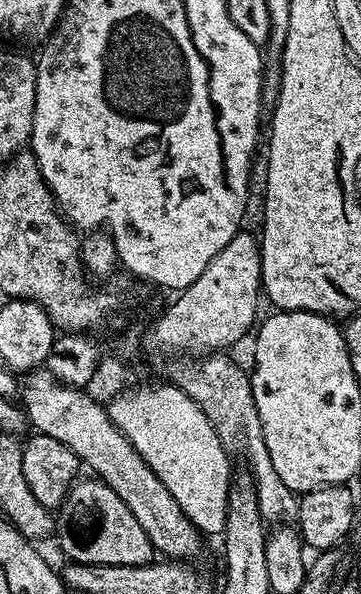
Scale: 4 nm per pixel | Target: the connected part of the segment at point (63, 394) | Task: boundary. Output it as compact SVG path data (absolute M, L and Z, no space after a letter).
M44 368L33 370L25 379L20 387L19 402L25 411L28 425L32 429L34 426L37 434L55 436L55 440L59 440L59 444L67 444L67 448L71 448L71 452L75 452L78 460L84 465L86 462L94 470L90 471L100 481L106 482L111 488L111 492L115 492L115 496L119 496L119 500L123 500L123 504L127 504L127 508L131 508L135 520L139 520L139 528L143 528L143 532L147 532L153 549L158 555L169 560L193 560L193 557L201 550L202 535L197 527L191 524L191 520L185 515L183 508L179 508L179 500L175 500L175 496L171 496L171 492L167 492L167 484L163 484L163 480L159 480L159 476L155 476L155 472L149 467L147 460L143 460L143 456L139 456L139 452L133 447L131 440L127 440L127 436L123 436L123 432L113 423L108 409L104 405L100 406L91 395L87 394L89 392L73 386L65 386Z

